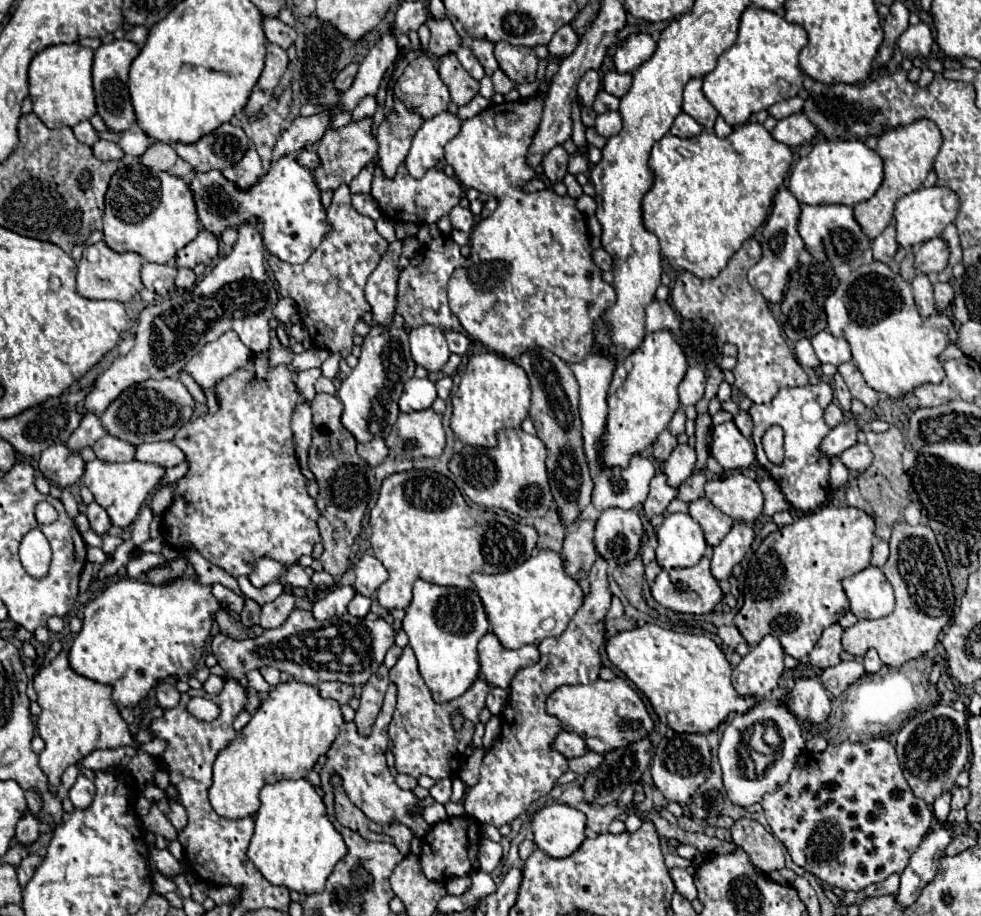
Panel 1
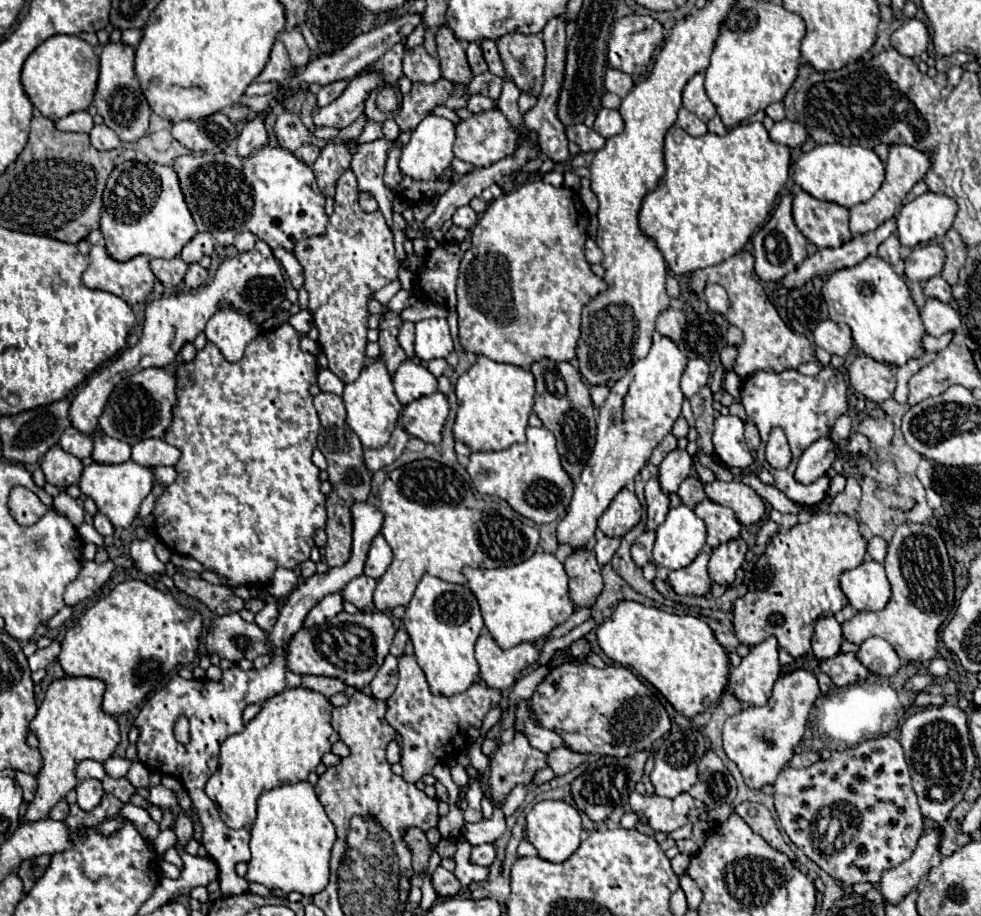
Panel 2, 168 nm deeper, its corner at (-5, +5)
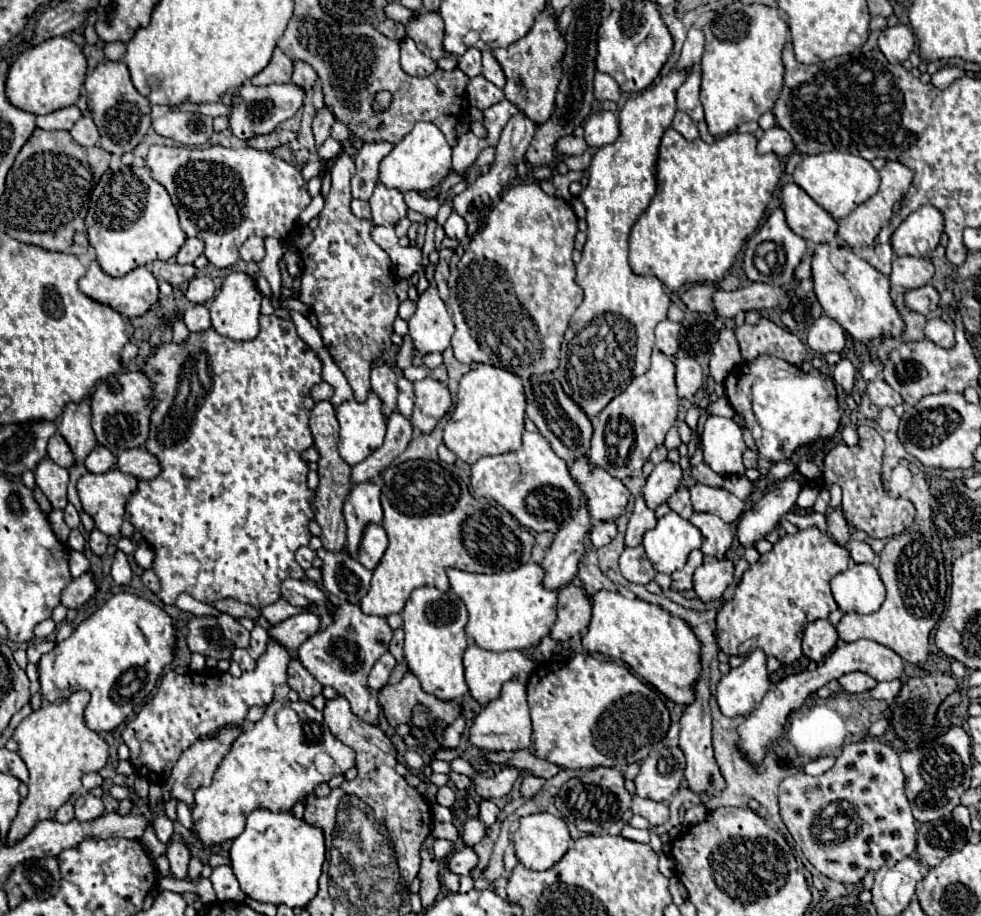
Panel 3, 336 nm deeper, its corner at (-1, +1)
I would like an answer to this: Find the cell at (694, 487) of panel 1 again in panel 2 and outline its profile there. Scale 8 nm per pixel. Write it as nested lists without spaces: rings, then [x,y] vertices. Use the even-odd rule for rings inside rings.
[[[690,475],[690,477],[680,485],[680,489],[678,489],[676,493],[680,495],[682,503],[688,505],[688,507],[692,507],[692,509],[694,509],[702,499],[706,499],[704,485],[702,485],[702,481],[700,481],[696,475]]]

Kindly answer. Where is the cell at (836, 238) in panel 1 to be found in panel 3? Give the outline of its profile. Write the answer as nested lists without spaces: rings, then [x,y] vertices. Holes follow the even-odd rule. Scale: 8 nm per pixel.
[[[784,183],[780,187],[782,209],[786,223],[796,235],[810,239],[812,243],[830,243],[836,237],[838,223],[796,183]]]

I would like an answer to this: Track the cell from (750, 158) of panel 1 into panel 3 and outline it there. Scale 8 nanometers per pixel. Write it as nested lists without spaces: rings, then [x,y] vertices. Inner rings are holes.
[[[666,129],[660,149],[658,149],[658,159],[656,159],[656,195],[654,195],[650,207],[640,215],[640,219],[634,223],[634,227],[630,231],[630,267],[632,267],[632,271],[636,275],[654,275],[672,291],[678,291],[684,283],[720,283],[724,279],[726,271],[732,267],[732,263],[734,263],[738,251],[742,249],[744,241],[748,239],[748,235],[752,235],[758,229],[760,219],[764,217],[764,209],[766,209],[768,201],[772,199],[772,193],[778,185],[780,175],[782,175],[782,169],[780,169],[778,157],[772,153],[758,155],[756,153],[756,137],[750,133],[730,133],[730,135],[718,137],[712,145],[706,145],[702,139],[686,141],[678,131]]]

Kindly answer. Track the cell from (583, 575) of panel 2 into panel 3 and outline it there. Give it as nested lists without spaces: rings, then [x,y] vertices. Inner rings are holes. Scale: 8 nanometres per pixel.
[[[574,583],[566,585],[558,593],[558,619],[550,631],[550,637],[558,643],[584,633],[592,617],[592,605],[584,597],[584,589]]]

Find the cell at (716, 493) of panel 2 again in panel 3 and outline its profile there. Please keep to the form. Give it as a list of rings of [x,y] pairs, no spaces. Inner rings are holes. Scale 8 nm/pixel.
[[[692,485],[688,487],[690,501],[694,511],[698,513],[712,513],[718,515],[724,523],[736,523],[744,513],[744,501],[732,495],[726,489],[714,489],[706,485]]]

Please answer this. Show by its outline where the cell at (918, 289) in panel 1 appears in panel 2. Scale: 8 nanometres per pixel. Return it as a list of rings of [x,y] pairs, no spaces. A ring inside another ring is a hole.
[[[926,297],[926,303],[924,303],[920,315],[922,315],[922,323],[926,327],[926,333],[934,335],[934,337],[938,337],[946,331],[958,331],[962,327],[960,315],[952,309],[952,305],[942,303],[934,297]]]

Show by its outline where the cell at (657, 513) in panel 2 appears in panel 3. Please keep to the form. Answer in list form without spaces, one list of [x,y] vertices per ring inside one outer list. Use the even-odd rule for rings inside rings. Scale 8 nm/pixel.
[[[636,497],[634,503],[634,511],[632,517],[628,521],[628,529],[626,529],[626,547],[636,547],[642,543],[642,535],[646,529],[656,527],[656,515],[652,509],[646,507],[642,497]]]

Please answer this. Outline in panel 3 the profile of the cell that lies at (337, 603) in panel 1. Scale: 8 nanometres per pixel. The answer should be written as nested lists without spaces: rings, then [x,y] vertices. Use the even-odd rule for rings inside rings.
[[[304,611],[298,613],[290,619],[284,619],[278,625],[272,625],[268,629],[268,635],[280,643],[284,649],[288,651],[296,651],[308,637],[312,637],[320,627],[320,619],[316,619],[316,615]]]

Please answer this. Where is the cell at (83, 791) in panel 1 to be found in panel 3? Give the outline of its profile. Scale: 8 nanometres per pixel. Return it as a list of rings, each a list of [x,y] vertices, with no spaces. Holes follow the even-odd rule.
[[[84,793],[74,803],[74,811],[76,811],[76,819],[78,821],[90,823],[90,821],[94,821],[94,819],[104,815],[104,805],[102,805],[102,799],[98,799],[98,797],[90,795],[90,793]]]

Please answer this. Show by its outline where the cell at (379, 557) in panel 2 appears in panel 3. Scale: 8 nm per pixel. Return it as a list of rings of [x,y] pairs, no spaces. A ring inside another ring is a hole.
[[[368,523],[362,533],[360,547],[358,547],[360,563],[372,571],[380,563],[386,547],[388,547],[388,537],[386,537],[384,527],[376,523]]]

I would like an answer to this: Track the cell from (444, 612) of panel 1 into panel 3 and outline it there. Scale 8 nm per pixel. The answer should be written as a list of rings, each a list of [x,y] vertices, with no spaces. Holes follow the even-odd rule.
[[[420,587],[412,591],[406,607],[402,609],[404,619],[404,653],[408,669],[418,677],[422,689],[442,701],[462,699],[468,693],[464,681],[462,655],[468,647],[464,635],[464,623],[468,623],[468,611],[458,595],[452,591],[438,591],[436,587]]]

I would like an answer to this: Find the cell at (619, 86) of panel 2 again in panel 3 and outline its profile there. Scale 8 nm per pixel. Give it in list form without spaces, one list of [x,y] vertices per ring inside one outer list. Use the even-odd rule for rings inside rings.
[[[596,73],[594,75],[594,97],[598,101],[618,101],[620,99],[620,87],[618,83],[606,75],[606,73]]]

